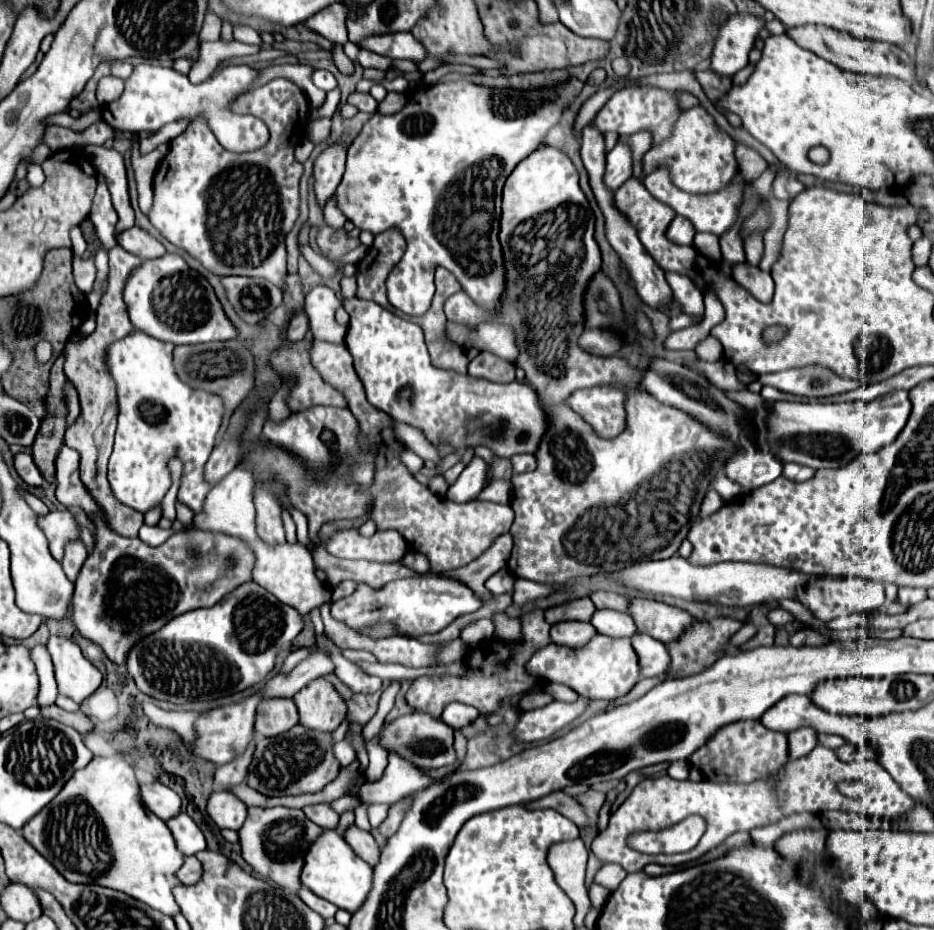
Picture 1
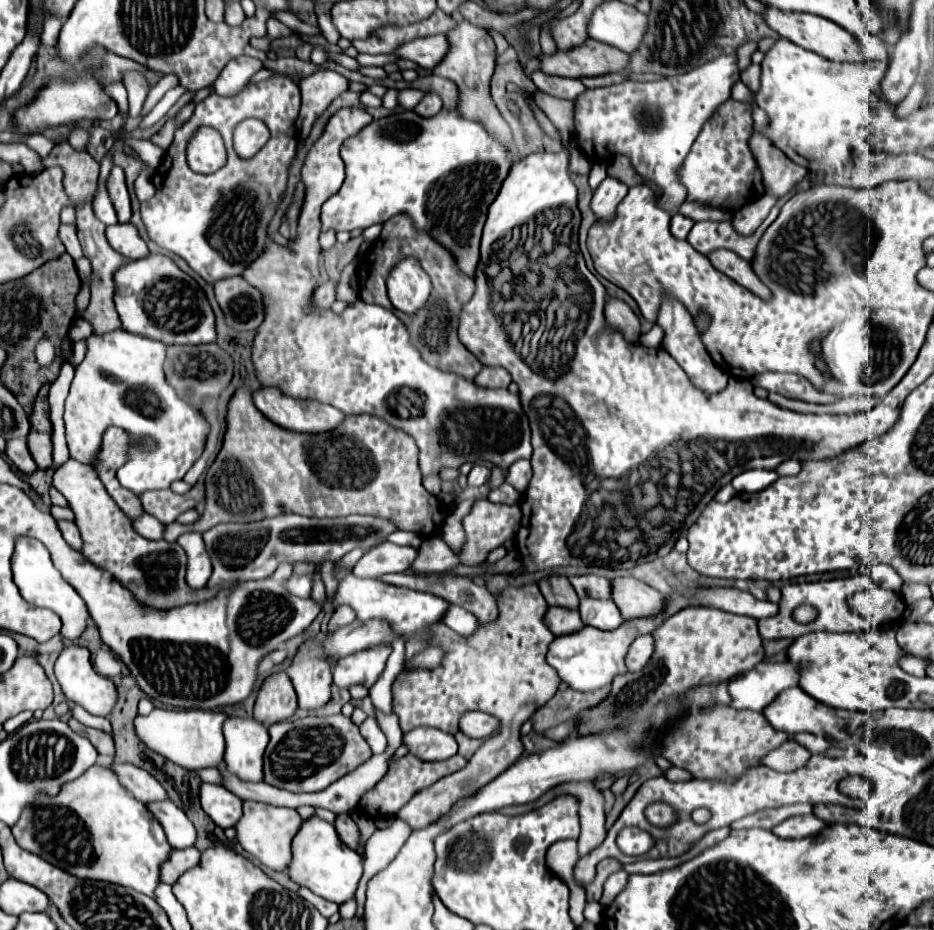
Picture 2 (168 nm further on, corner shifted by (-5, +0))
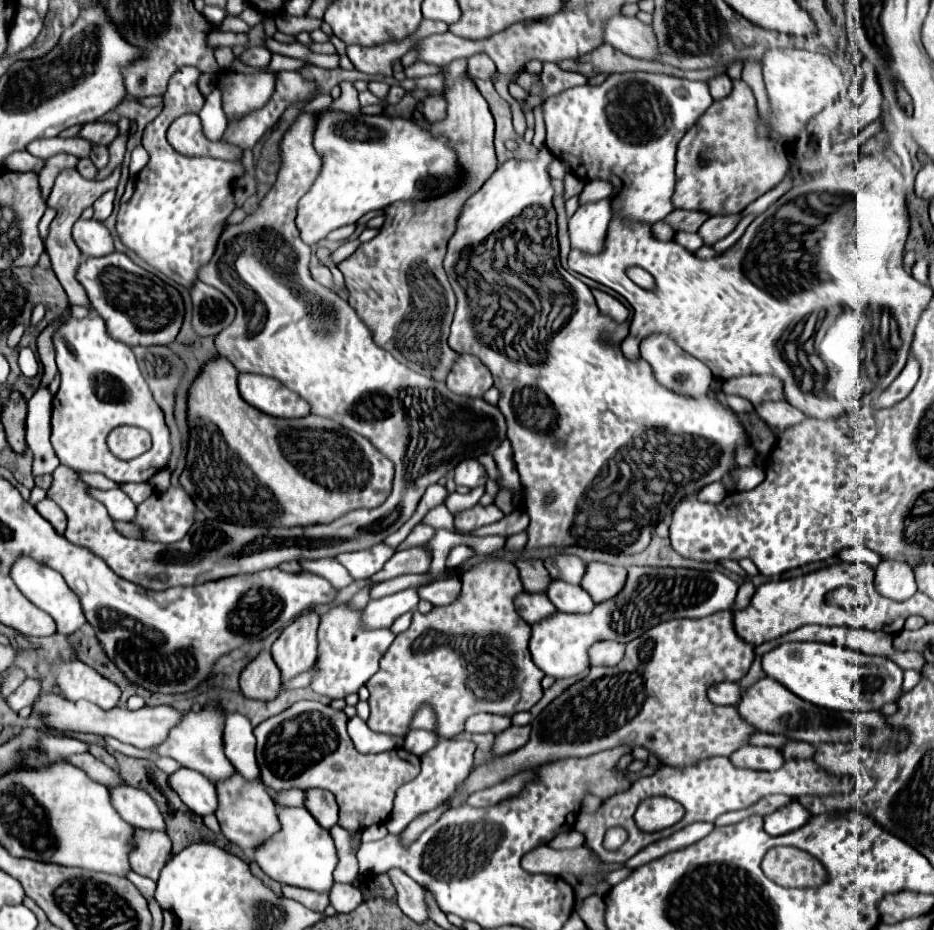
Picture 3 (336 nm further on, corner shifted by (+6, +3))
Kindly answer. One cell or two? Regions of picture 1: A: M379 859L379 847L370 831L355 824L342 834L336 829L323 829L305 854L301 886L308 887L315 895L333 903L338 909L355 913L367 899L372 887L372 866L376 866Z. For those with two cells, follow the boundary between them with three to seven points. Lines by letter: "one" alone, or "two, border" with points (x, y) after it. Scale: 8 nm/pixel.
A: two, border (342, 834), (347, 844), (371, 866)

